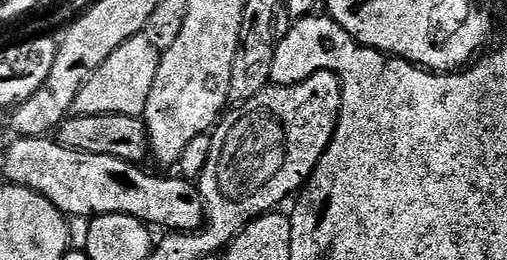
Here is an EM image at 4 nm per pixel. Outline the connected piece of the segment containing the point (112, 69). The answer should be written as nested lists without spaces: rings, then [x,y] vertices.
[[[145,34],[113,48],[77,93],[71,108],[73,114],[78,117],[141,116],[156,77],[160,58],[161,52],[147,41]]]

